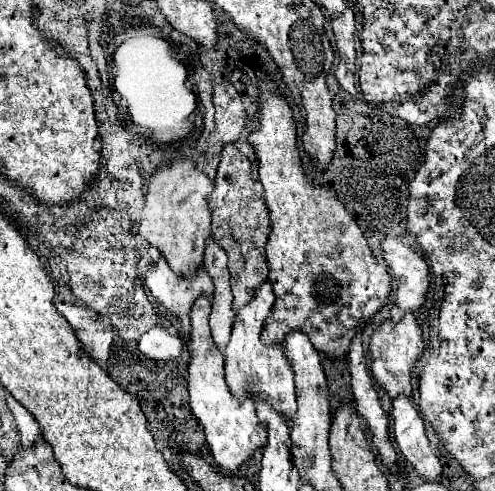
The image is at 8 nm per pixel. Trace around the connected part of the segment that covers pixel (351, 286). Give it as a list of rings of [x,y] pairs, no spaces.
[[[263,81],[261,85],[261,115],[259,115],[259,129],[255,129],[249,137],[257,159],[259,159],[259,181],[263,183],[263,199],[267,201],[269,215],[271,215],[271,235],[267,241],[267,265],[269,265],[269,283],[273,285],[275,293],[275,307],[267,317],[267,323],[261,331],[261,341],[265,345],[283,343],[287,333],[301,331],[307,333],[313,347],[327,355],[331,363],[341,361],[347,357],[351,339],[359,335],[367,319],[377,313],[389,301],[389,275],[385,267],[373,257],[361,229],[353,221],[353,217],[345,211],[343,203],[323,187],[315,187],[305,171],[297,149],[297,131],[291,109],[287,101],[275,95],[271,81]]]

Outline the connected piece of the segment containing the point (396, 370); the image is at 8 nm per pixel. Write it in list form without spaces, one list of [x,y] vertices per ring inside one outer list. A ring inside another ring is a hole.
[[[409,315],[403,321],[393,321],[387,319],[379,325],[379,329],[371,337],[371,371],[377,383],[387,391],[391,399],[399,395],[411,397],[411,367],[417,363],[419,355],[423,353],[423,343],[421,343],[421,329],[415,327],[415,317]]]

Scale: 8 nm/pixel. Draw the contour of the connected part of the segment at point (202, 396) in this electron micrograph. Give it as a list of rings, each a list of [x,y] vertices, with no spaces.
[[[203,295],[193,303],[191,309],[191,361],[189,361],[189,404],[193,415],[203,427],[205,441],[209,445],[209,453],[217,463],[215,471],[219,473],[235,473],[241,465],[245,465],[257,451],[263,451],[267,445],[267,433],[259,425],[255,415],[253,399],[247,397],[243,403],[237,403],[225,383],[223,371],[223,355],[215,347],[209,331],[209,313],[211,313],[211,297]]]

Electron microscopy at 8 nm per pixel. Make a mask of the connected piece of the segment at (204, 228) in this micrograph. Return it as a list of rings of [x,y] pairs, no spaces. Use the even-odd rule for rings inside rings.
[[[187,159],[159,167],[149,181],[145,207],[139,221],[139,235],[159,249],[177,275],[191,277],[203,263],[205,245],[211,235],[211,209],[207,207],[207,197],[211,191],[213,183]]]

